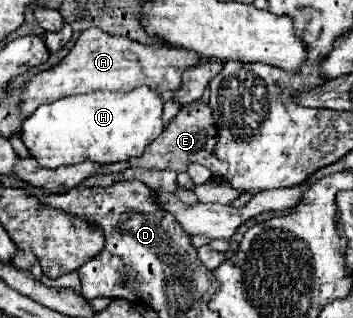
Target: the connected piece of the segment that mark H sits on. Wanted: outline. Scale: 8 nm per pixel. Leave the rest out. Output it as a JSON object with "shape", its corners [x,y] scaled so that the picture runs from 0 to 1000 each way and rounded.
{"shape":[[[394,270],[360,296],[314,296],[314,289],[280,289],[280,296],[246,296],[246,302],[201,302],[173,308],[144,327],[110,333],[59,403],[59,440],[82,465],[88,491],[105,497],[110,522],[122,528],[167,528],[218,516],[241,497],[258,497],[286,516],[309,509],[343,509],[377,491],[399,491],[411,459],[428,453],[462,409],[473,403],[473,384],[462,384],[462,314],[439,283],[422,283],[422,270]]]}

